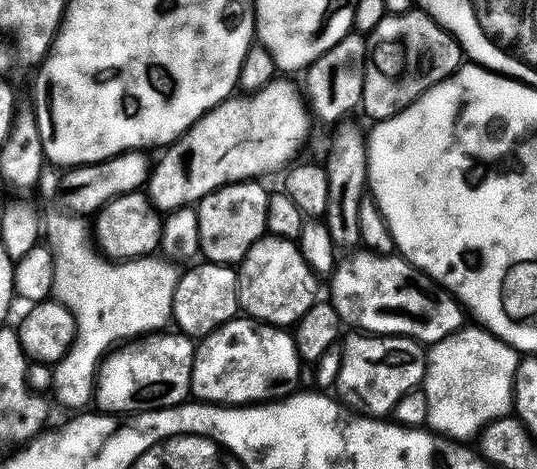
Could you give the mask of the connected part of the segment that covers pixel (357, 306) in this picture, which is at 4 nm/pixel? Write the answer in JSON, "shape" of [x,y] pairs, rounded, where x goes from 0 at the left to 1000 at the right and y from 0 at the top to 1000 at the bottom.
{"shape":[[[663,537],[650,550],[655,550],[650,559],[635,557],[628,565],[626,582],[616,586],[615,642],[635,674],[646,672],[650,661],[672,706],[726,721],[767,721],[784,733],[810,733],[866,701],[868,663],[849,642],[849,633],[808,595],[793,591],[777,567],[767,567],[756,552],[691,537]]]}

